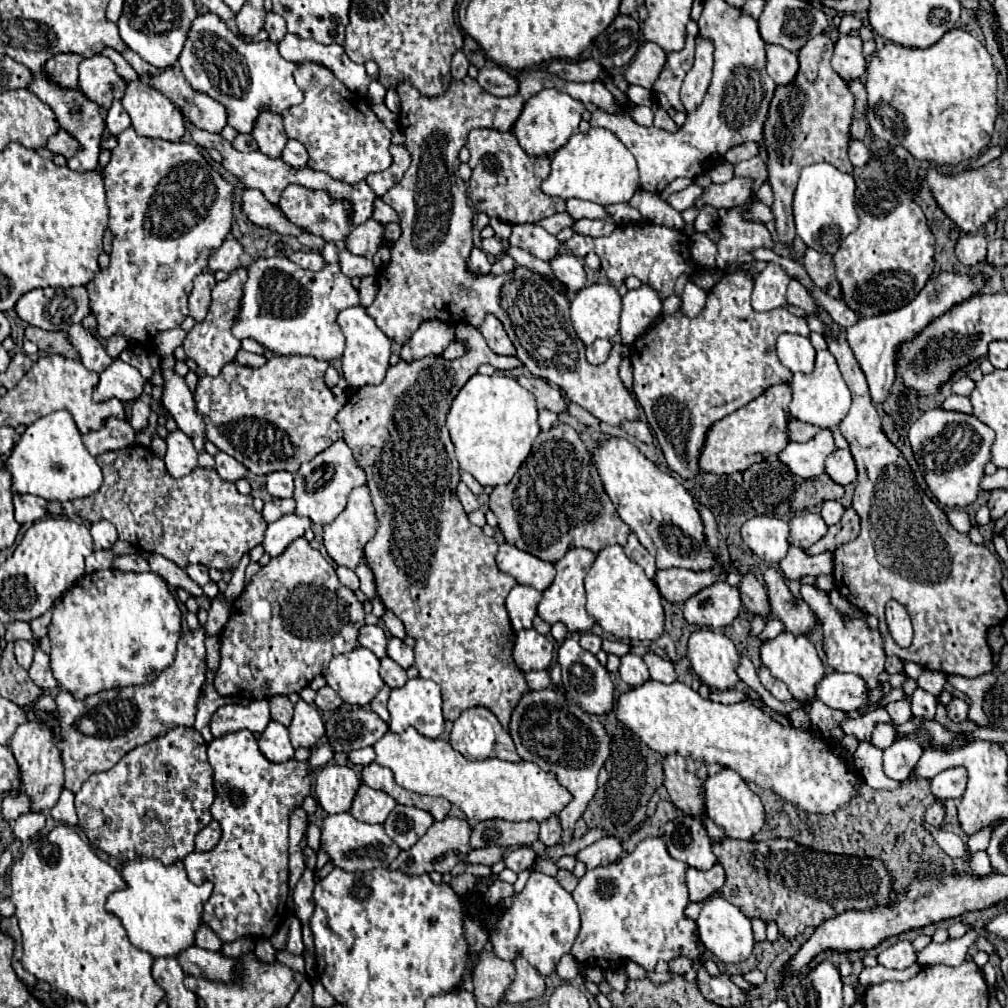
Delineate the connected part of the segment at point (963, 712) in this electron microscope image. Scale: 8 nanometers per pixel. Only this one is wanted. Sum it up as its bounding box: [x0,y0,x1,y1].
[945,698,969,722]

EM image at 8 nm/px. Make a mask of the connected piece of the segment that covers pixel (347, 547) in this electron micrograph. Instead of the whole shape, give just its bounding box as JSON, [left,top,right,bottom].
[323,486,379,570]

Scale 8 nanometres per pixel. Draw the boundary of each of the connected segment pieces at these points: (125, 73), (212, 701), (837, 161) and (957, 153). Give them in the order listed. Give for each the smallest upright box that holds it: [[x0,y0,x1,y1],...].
[[101,48,137,80],[195,682,239,742],[763,34,853,242],[867,30,997,164]]

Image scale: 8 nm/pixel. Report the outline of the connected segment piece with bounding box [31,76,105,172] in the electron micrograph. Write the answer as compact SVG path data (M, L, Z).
M35 76L31 82L31 92L35 92L43 102L47 102L51 106L51 110L57 116L57 122L63 130L67 130L71 136L75 136L81 144L81 150L69 158L67 166L73 172L91 172L97 168L97 158L99 158L99 144L101 144L101 134L105 130L105 122L101 118L101 108L91 102L89 98L85 98L79 90L67 90L67 88L59 88L57 84L51 84L51 80L47 80L47 76Z

